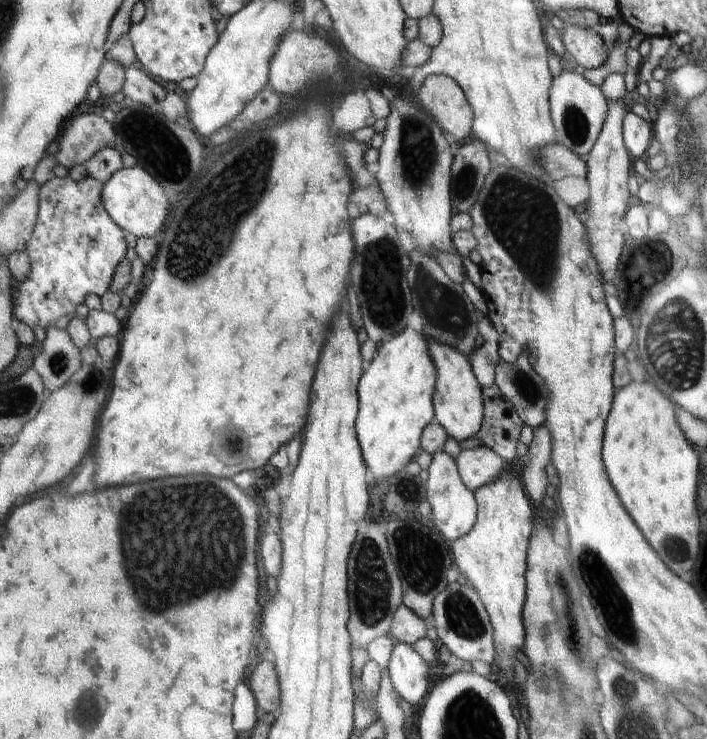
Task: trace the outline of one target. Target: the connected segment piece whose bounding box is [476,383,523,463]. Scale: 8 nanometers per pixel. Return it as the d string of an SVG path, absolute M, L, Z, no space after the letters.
M495 383L485 388L484 423L476 437L503 460L514 463L518 458L517 444L521 438L523 421L500 393L500 388Z

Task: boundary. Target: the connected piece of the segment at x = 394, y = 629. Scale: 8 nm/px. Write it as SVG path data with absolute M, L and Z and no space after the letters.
M401 605L393 615L388 634L395 642L411 645L427 636L427 620L420 619L406 606Z

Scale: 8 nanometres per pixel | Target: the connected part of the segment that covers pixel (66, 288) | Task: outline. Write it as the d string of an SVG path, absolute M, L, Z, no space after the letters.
M69 176L55 177L43 186L39 222L26 250L31 260L31 273L25 281L18 282L15 305L18 321L30 324L34 330L48 330L54 326L68 330L78 314L78 308L86 303L90 295L103 297L112 290L118 268L128 254L128 240L126 230L117 224L106 209L104 192L105 184L91 177L80 182Z

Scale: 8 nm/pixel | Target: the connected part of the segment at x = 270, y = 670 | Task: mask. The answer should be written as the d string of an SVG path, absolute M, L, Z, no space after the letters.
M260 662L250 678L250 690L264 712L276 714L280 706L280 680L274 662Z

